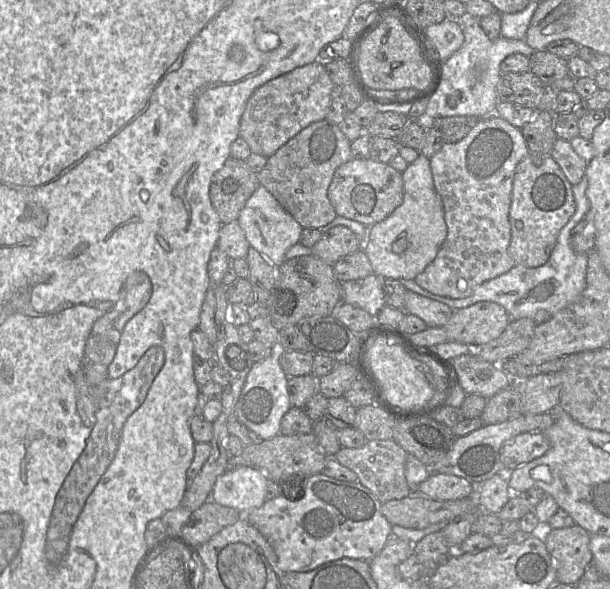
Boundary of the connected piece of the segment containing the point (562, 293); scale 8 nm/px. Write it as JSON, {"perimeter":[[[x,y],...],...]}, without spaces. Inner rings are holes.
{"perimeter":[[[582,179],[578,184],[572,186],[572,192],[576,204],[575,213],[561,229],[549,260],[544,265],[534,268],[514,265],[508,272],[485,281],[477,286],[470,296],[461,299],[452,299],[432,294],[421,288],[414,280],[400,281],[404,284],[407,290],[444,303],[454,311],[468,307],[477,302],[490,301],[504,307],[510,316],[510,321],[520,318],[533,319],[539,310],[545,310],[551,315],[555,314],[570,304],[578,301],[586,287],[588,256],[587,254],[580,254],[574,251],[570,243],[570,235],[571,230],[588,214],[589,201],[586,197],[587,187],[588,179]]]}

